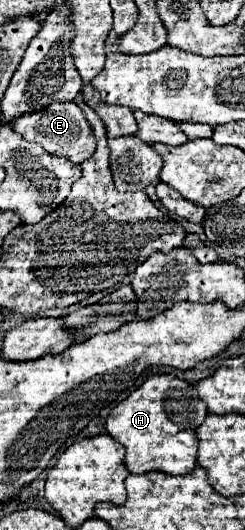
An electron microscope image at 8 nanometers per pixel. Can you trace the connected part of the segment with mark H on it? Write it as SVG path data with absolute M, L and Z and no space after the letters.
M152 373L110 411L106 431L126 447L126 467L130 473L162 471L180 475L196 465L198 439L194 431L204 423L206 415L208 409L200 401L194 385L172 373Z

